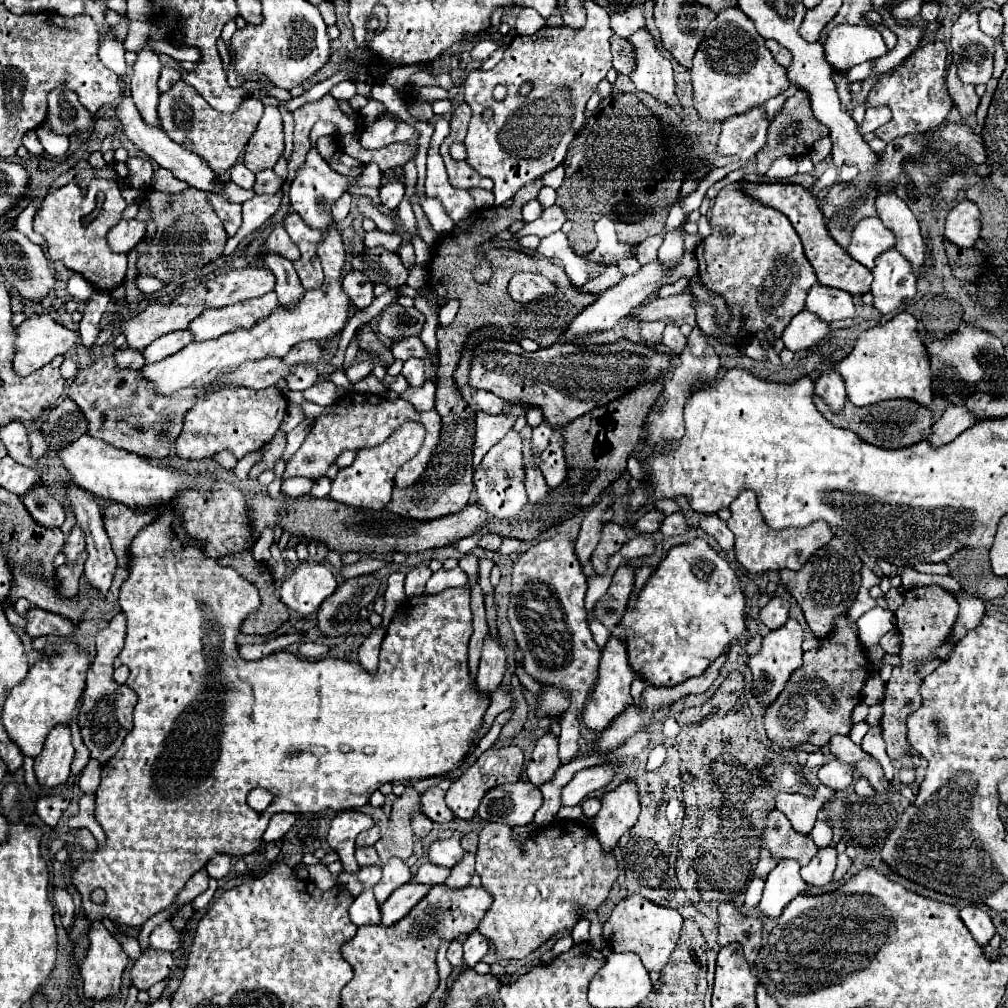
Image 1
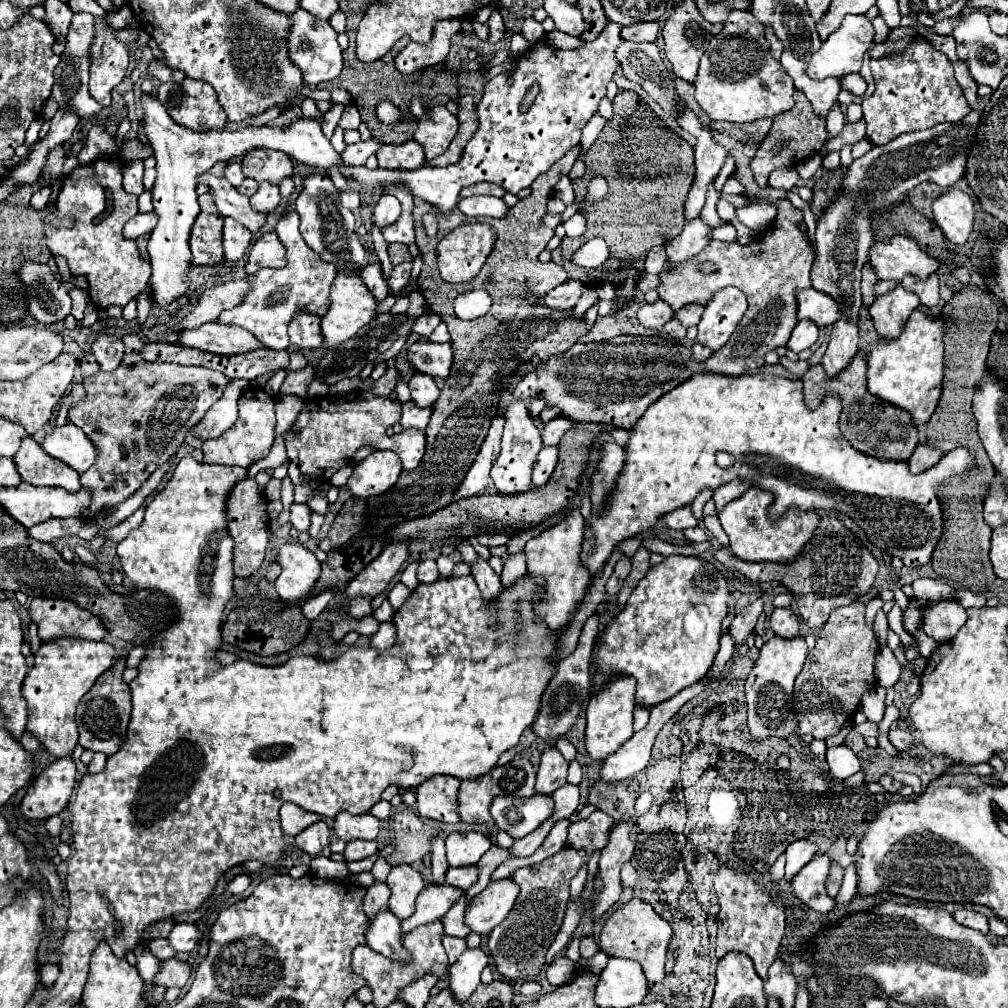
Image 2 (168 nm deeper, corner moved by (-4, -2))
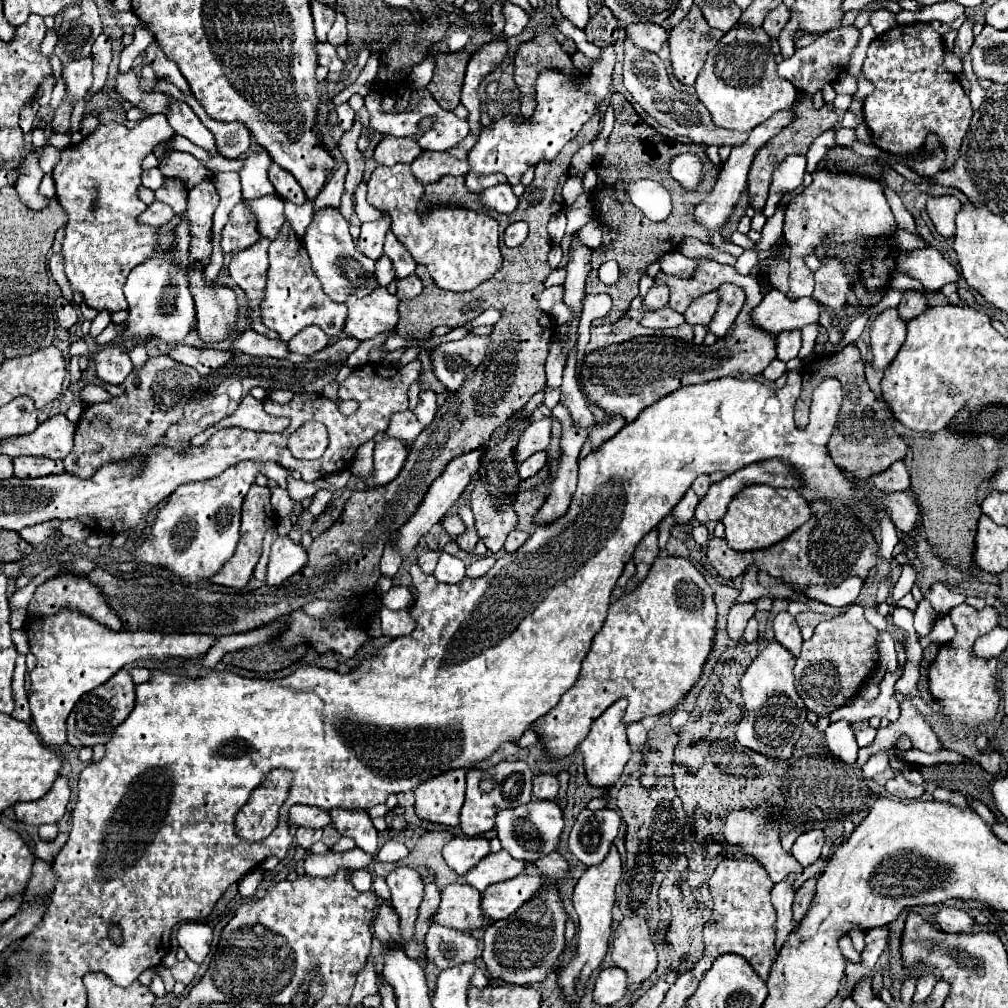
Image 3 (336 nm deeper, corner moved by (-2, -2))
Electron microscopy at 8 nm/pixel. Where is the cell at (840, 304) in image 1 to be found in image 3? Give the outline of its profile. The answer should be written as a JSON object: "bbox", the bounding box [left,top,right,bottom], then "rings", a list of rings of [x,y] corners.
{"bbox":[752,289,820,335],"rings":[[[772,289],[752,311],[752,321],[774,335],[784,329],[802,329],[820,321],[820,303],[812,297],[798,297],[792,301],[778,289]]]}

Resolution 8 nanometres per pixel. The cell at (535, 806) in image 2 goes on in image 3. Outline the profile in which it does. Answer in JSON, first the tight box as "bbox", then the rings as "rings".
{"bbox":[496,799,562,861],"rings":[[[532,799],[528,805],[520,805],[514,809],[502,809],[496,813],[496,831],[502,847],[516,859],[536,861],[548,853],[552,853],[560,841],[562,833],[562,811],[556,801],[538,801]]]}

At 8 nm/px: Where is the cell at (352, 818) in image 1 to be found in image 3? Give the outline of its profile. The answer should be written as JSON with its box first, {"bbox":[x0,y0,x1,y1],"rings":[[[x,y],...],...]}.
{"bbox":[330,811,378,855],"rings":[[[330,811],[332,825],[338,829],[340,835],[350,837],[356,841],[360,849],[374,855],[378,851],[378,831],[374,829],[370,815],[366,811]]]}

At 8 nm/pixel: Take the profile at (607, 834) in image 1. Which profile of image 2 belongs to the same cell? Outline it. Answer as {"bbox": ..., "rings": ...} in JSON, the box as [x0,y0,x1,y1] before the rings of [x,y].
{"bbox":[592,821,634,921],"rings":[[[624,821],[618,823],[612,833],[608,845],[600,853],[598,861],[598,879],[602,881],[602,889],[596,895],[596,901],[592,903],[592,919],[598,921],[606,911],[612,909],[612,905],[620,899],[622,885],[620,885],[620,869],[626,861],[630,861],[634,853],[634,843],[630,839],[632,823]]]}

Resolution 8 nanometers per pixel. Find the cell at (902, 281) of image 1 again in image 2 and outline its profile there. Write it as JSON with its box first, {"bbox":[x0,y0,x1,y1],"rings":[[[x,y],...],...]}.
{"bbox":[868,285,918,339],"rings":[[[898,285],[886,295],[880,295],[868,309],[878,339],[898,339],[906,319],[918,305],[918,297],[914,293],[904,291],[902,285]]]}

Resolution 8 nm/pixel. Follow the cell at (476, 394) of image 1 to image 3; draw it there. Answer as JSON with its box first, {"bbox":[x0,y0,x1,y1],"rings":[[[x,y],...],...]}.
{"bbox":[514,417,550,465],"rings":[[[530,417],[520,439],[518,445],[514,449],[514,463],[520,465],[522,461],[526,461],[532,453],[536,451],[544,451],[550,443],[550,419],[534,419]]]}

